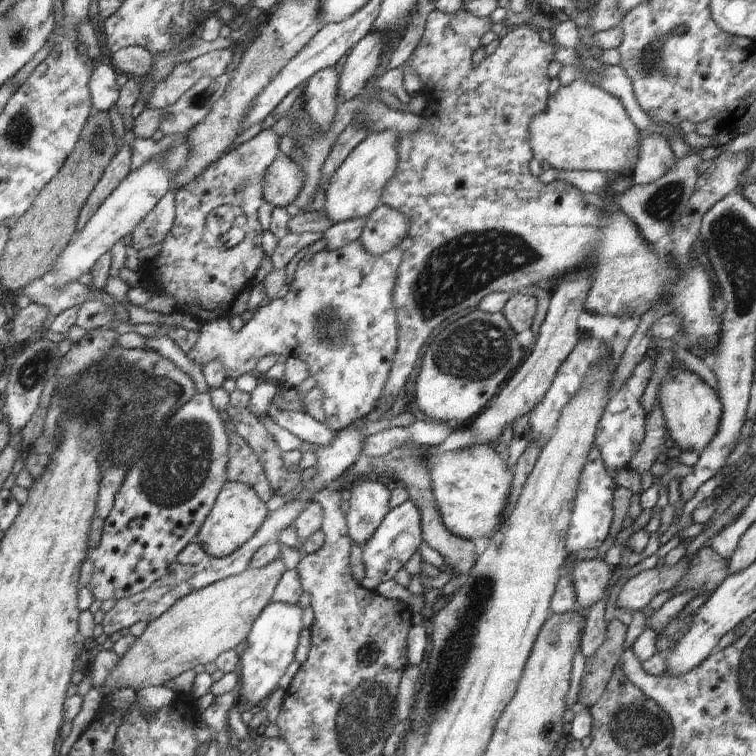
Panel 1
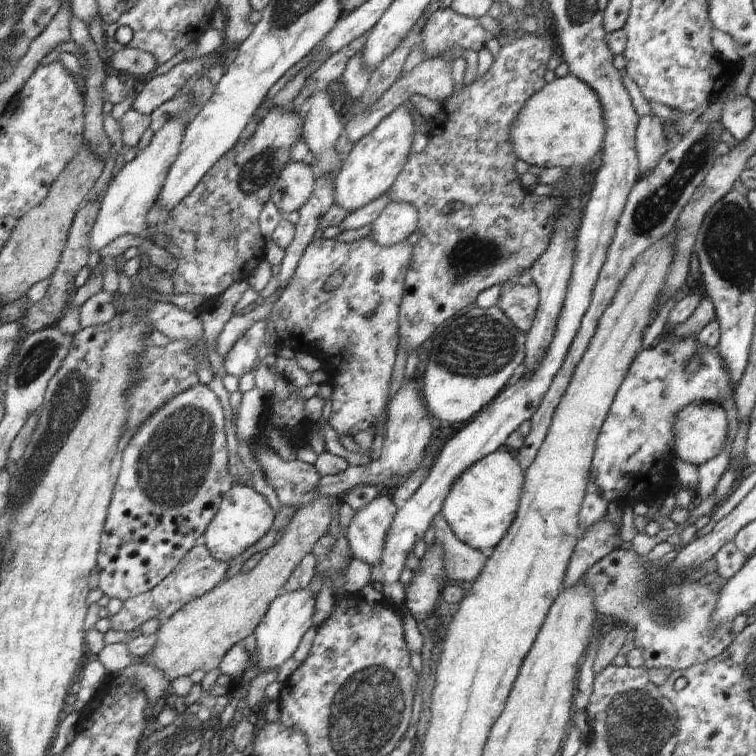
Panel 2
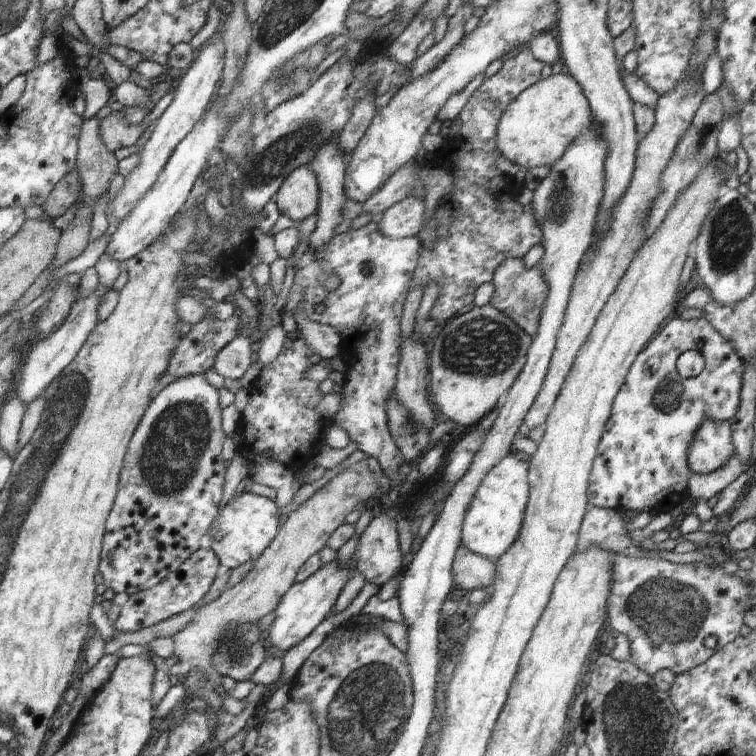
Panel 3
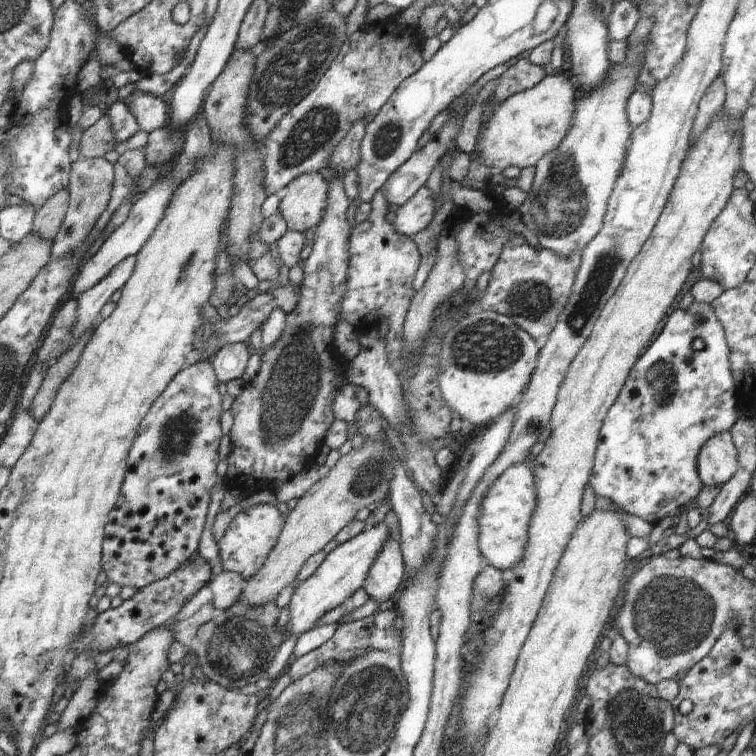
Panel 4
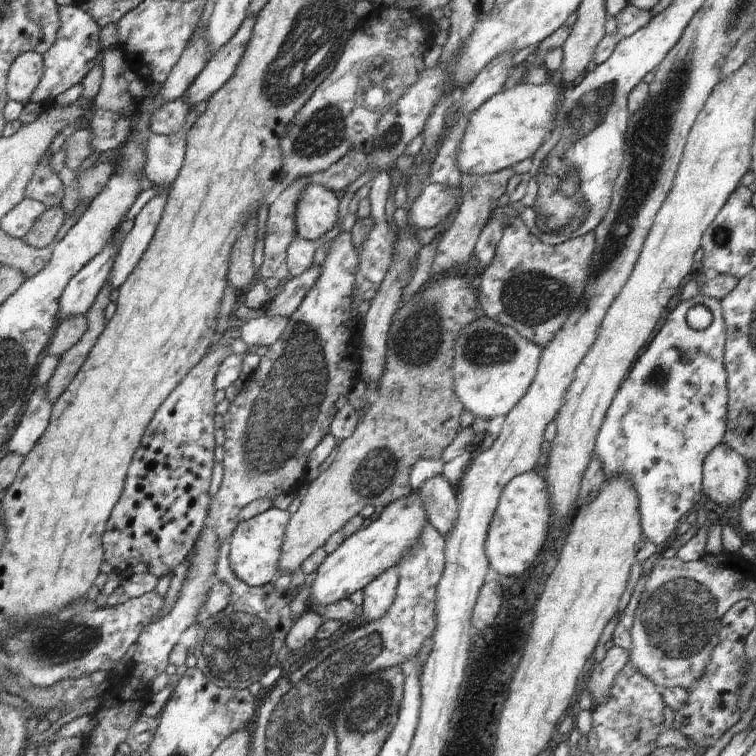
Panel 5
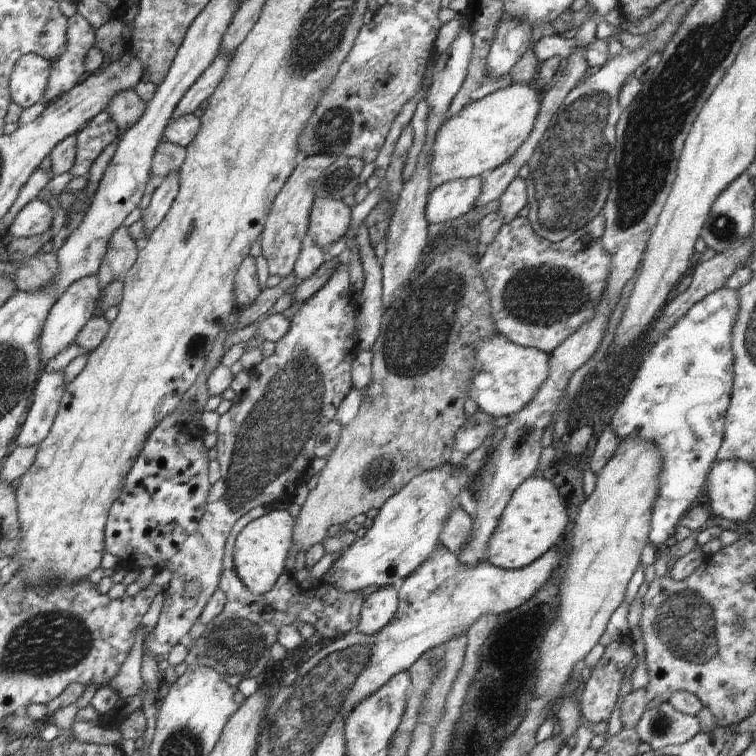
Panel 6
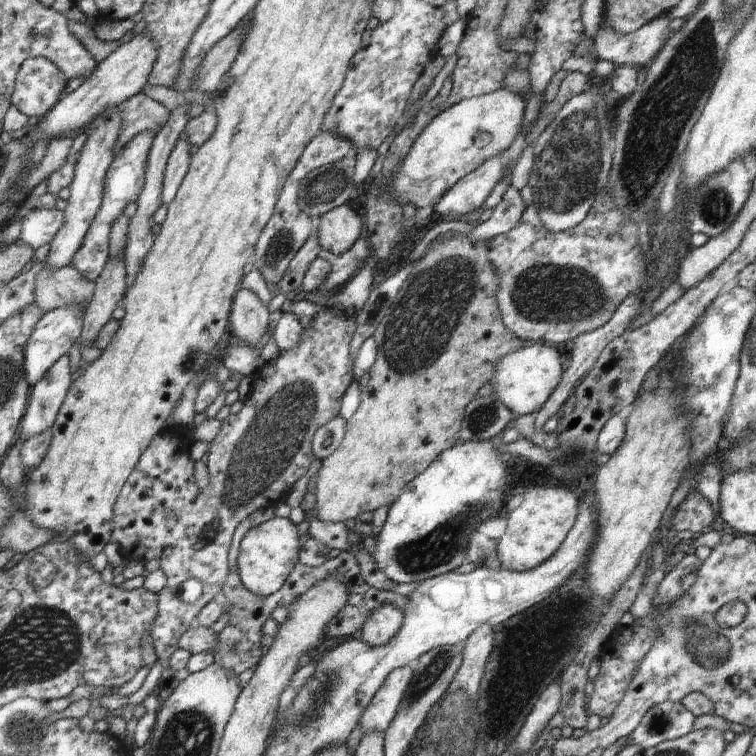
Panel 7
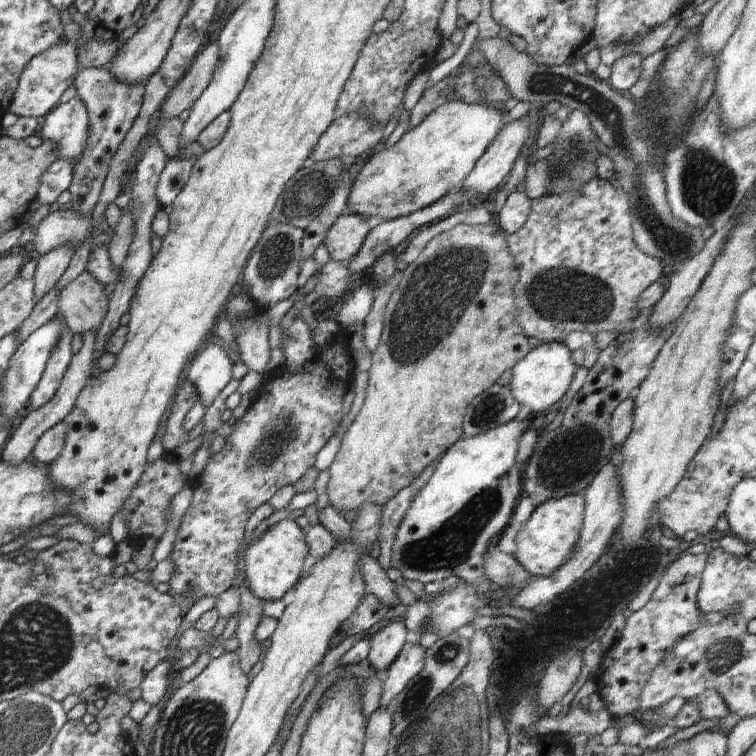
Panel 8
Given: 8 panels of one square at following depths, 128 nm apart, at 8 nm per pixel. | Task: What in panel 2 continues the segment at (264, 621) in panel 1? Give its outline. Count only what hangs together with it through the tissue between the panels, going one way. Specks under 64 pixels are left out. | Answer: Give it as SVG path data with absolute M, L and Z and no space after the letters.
M306 588L292 593L282 593L270 604L268 611L253 633L256 638L256 650L252 658L253 670L250 675L274 670L274 668L281 669L294 655L304 634L312 626L315 598L316 596L309 588Z

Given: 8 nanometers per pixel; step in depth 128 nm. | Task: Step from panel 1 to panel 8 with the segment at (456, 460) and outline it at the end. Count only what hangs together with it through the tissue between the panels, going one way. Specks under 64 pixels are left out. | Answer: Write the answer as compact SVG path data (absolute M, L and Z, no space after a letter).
M568 495L556 500L546 500L537 506L524 528L516 534L516 552L513 556L516 562L532 577L544 576L548 578L554 570L566 564L570 558L582 530L586 500L583 495Z

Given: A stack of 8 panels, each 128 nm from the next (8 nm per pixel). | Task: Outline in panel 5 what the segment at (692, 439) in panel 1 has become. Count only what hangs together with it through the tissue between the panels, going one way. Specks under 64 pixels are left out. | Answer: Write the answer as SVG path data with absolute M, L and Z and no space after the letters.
M722 442L703 461L703 494L715 506L736 504L749 485L749 468L734 450Z

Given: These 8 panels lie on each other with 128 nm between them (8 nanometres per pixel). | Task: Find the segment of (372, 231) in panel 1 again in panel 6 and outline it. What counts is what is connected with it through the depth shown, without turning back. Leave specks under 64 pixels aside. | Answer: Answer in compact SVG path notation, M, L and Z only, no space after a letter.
M481 176L455 179L432 188L425 207L429 224L446 223L472 210L481 194Z

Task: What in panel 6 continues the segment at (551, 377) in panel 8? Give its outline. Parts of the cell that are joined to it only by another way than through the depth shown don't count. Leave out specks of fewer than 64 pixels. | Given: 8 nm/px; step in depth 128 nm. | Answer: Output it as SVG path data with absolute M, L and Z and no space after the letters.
M500 332L483 337L473 349L472 384L468 398L478 405L478 410L490 417L510 417L517 414L534 398L539 387L546 381L550 369L549 354L535 347L522 347L512 343Z

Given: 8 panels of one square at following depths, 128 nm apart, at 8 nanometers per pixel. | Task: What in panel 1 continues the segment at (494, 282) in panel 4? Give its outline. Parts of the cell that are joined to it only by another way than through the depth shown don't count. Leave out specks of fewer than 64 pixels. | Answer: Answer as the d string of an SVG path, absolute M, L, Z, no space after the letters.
M527 291L512 294L501 313L514 333L531 328L537 311L537 298Z

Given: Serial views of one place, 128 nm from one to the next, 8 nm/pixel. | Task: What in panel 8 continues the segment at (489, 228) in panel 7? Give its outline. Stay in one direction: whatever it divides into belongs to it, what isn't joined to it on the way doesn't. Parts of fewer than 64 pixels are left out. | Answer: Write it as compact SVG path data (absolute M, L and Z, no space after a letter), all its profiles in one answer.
M512 192L500 212L496 211L496 223L506 234L518 232L526 224L532 206L532 198L526 193Z

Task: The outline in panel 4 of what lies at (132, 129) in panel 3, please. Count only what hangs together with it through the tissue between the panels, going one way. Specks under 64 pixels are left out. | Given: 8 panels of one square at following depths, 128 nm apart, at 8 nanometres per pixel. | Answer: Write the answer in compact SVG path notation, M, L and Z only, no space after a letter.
M104 115L94 126L83 133L80 142L80 156L104 157L110 151L115 150L117 141L109 120L109 115Z

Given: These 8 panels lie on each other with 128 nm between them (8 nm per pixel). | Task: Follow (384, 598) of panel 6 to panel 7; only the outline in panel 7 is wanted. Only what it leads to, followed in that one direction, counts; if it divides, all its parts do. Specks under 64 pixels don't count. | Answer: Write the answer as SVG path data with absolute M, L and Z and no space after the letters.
M380 604L372 614L366 618L362 626L360 637L368 646L386 646L400 630L404 616L396 606Z

